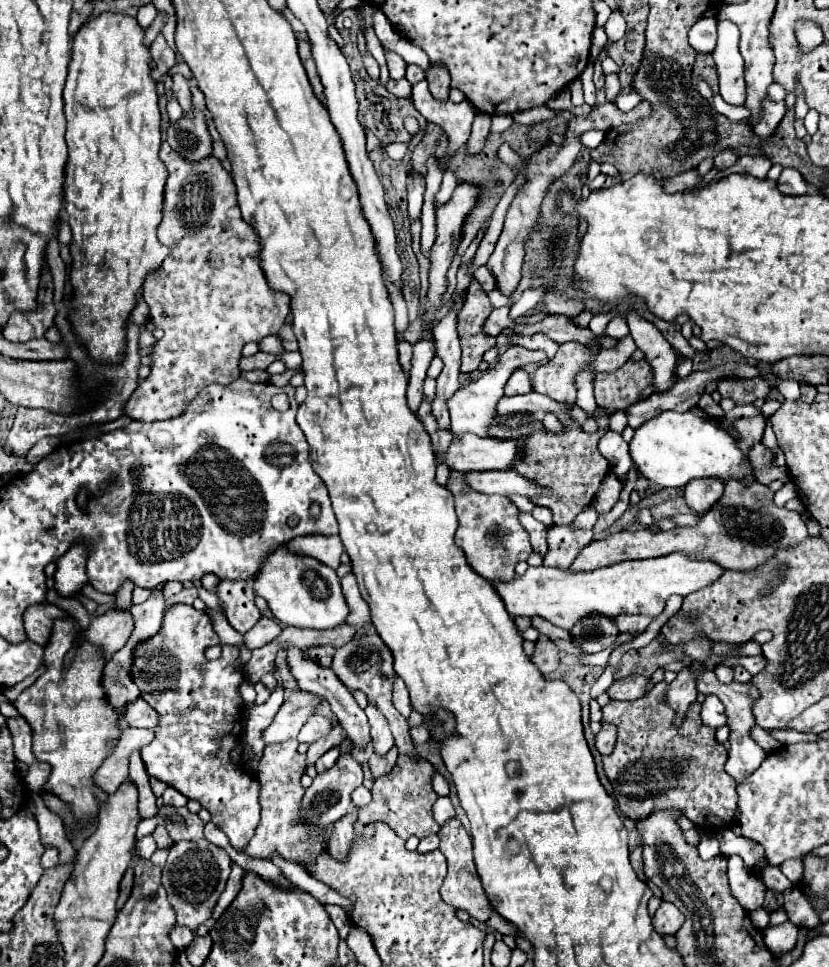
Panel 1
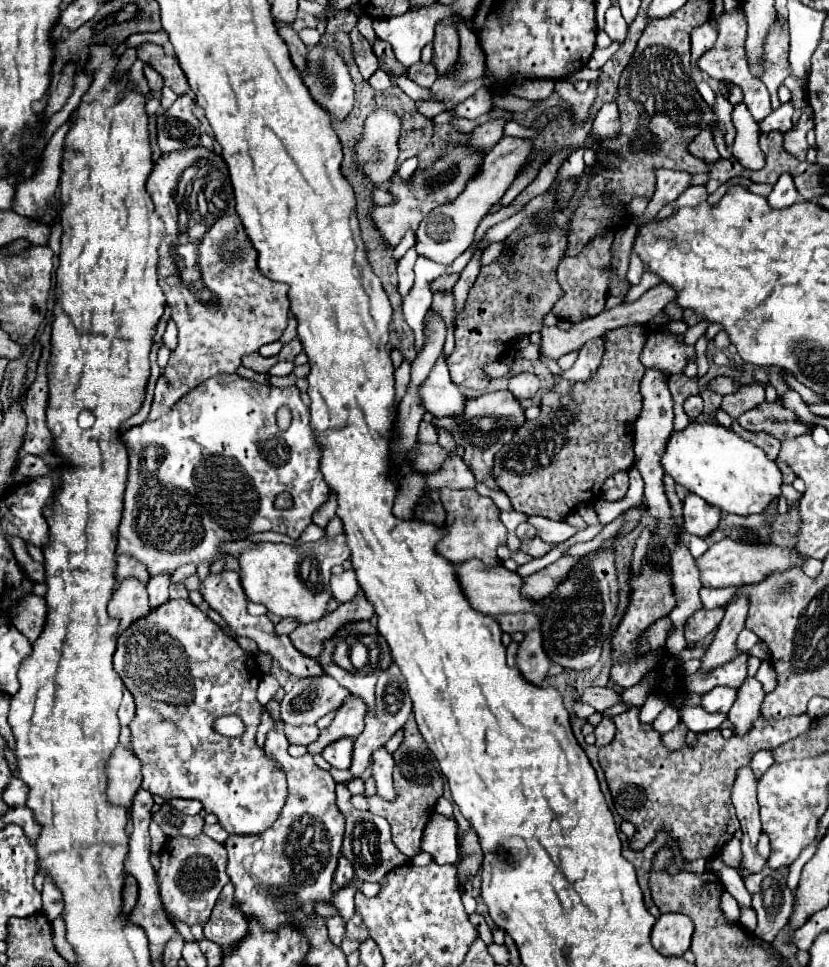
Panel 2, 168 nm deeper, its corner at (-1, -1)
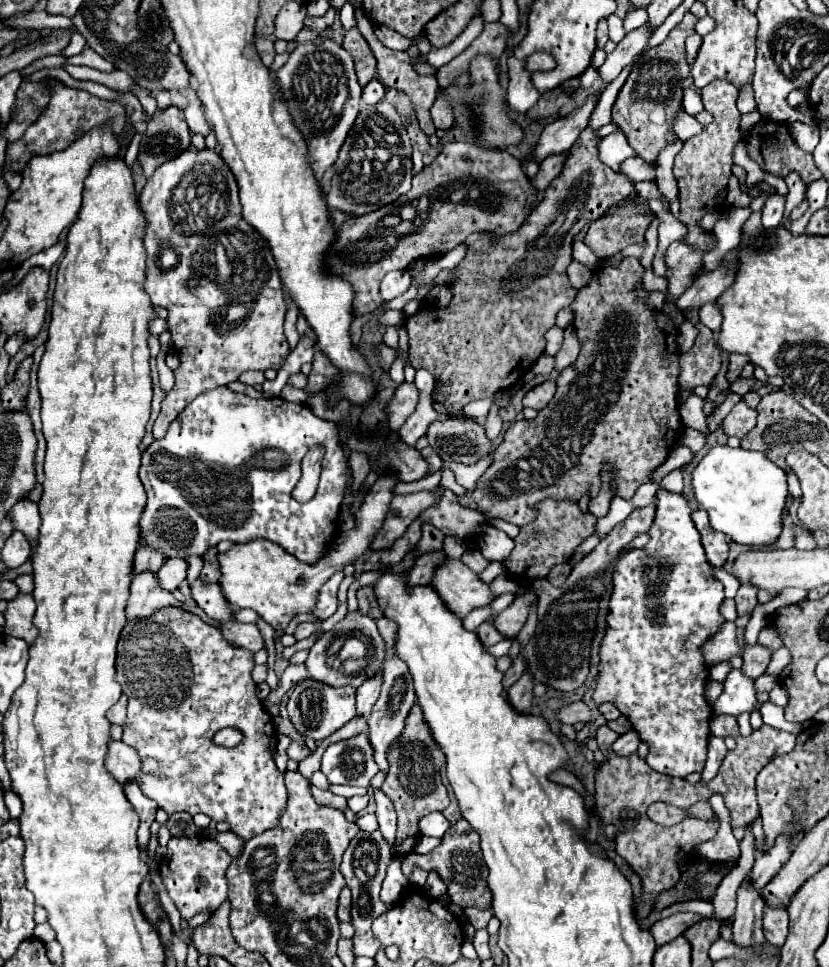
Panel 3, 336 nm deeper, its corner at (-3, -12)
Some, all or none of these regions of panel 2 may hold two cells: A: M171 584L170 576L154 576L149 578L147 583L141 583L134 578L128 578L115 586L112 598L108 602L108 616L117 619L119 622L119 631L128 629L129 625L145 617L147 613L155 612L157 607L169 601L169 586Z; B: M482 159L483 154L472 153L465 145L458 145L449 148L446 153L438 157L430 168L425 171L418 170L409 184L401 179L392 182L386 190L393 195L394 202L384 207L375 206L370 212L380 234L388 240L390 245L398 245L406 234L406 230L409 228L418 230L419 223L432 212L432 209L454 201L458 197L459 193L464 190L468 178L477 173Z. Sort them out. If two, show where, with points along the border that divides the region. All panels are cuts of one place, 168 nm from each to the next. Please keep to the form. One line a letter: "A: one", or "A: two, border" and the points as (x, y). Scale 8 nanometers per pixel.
A: two, border (147, 583), (146, 592), (148, 595), (148, 608), (150, 610)
B: one

